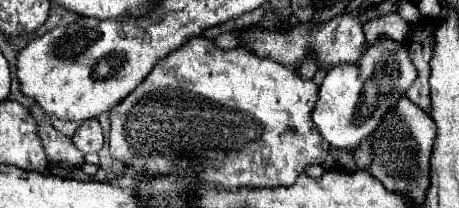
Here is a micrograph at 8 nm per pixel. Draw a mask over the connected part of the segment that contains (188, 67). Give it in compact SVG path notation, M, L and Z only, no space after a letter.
M193 36L175 52L161 58L147 78L109 112L111 156L125 164L145 160L143 170L151 174L171 174L173 168L179 172L179 164L189 160L197 166L197 170L189 170L189 176L209 188L291 186L307 164L319 164L327 170L335 168L335 152L315 132L309 116L317 100L317 90L313 80L301 80L297 72L259 58L243 46L221 50L211 40Z

